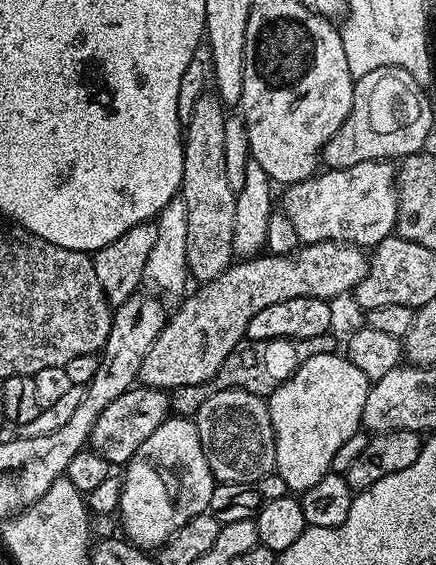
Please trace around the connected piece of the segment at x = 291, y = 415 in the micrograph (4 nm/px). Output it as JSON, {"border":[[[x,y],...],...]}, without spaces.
{"border":[[[327,352],[300,361],[296,373],[267,397],[270,422],[276,435],[275,475],[280,476],[282,482],[286,482],[289,493],[302,494],[310,490],[310,486],[322,482],[322,478],[332,472],[334,454],[338,454],[342,442],[346,442],[346,438],[350,438],[355,432],[361,431],[369,387],[366,374],[362,374],[358,366],[351,364],[347,355]]]}

